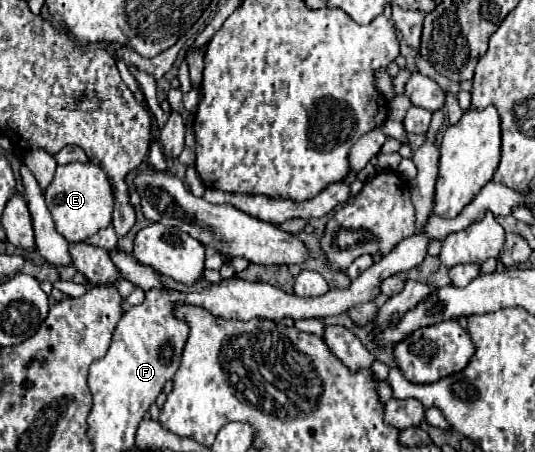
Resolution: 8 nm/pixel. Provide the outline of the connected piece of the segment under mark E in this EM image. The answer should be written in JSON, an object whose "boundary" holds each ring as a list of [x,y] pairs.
{"boundary":[[[69,163],[59,165],[53,181],[45,189],[45,203],[55,219],[57,233],[63,235],[69,243],[85,241],[95,235],[99,229],[111,223],[113,213],[113,189],[107,179],[107,173],[93,163]]]}

